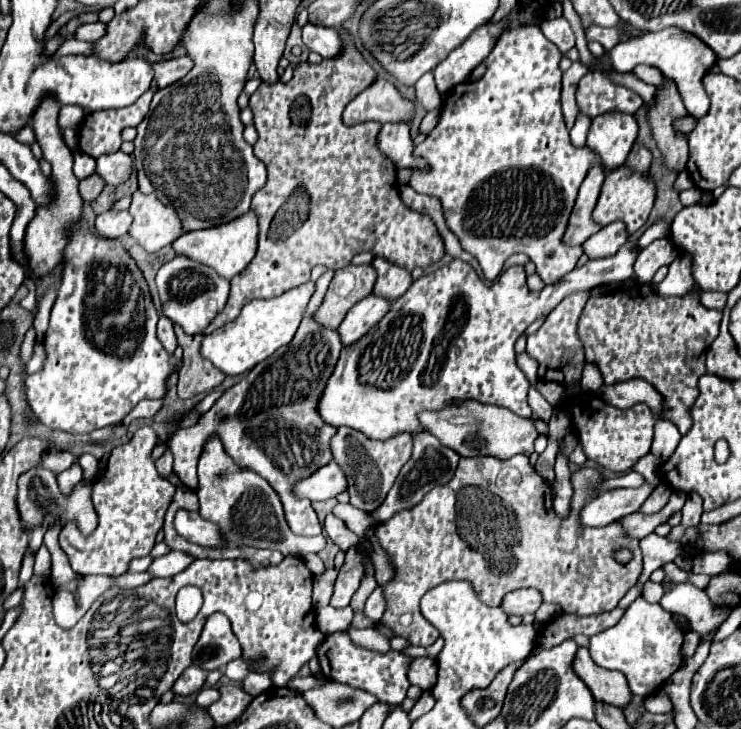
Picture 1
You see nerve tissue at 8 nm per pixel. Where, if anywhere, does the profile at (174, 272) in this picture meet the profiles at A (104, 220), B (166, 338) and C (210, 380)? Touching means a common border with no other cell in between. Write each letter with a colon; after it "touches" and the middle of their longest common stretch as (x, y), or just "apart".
A: apart
B: touches (167, 318)
C: touches (187, 332)

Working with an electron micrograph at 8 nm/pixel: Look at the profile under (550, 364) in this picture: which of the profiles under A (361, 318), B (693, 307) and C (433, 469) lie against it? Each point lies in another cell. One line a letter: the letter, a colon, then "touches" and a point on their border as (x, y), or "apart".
A: apart
B: touches (577, 332)
C: apart

